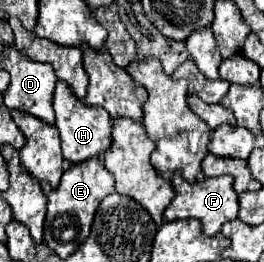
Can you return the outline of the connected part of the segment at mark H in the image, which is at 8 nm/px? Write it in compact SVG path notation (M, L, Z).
M58 80L54 90L54 112L56 112L56 128L60 130L60 142L62 142L62 154L68 162L84 162L88 158L94 158L98 154L104 154L110 146L110 130L112 130L112 118L104 108L98 106L86 106L82 100L74 96L70 86L64 80Z

